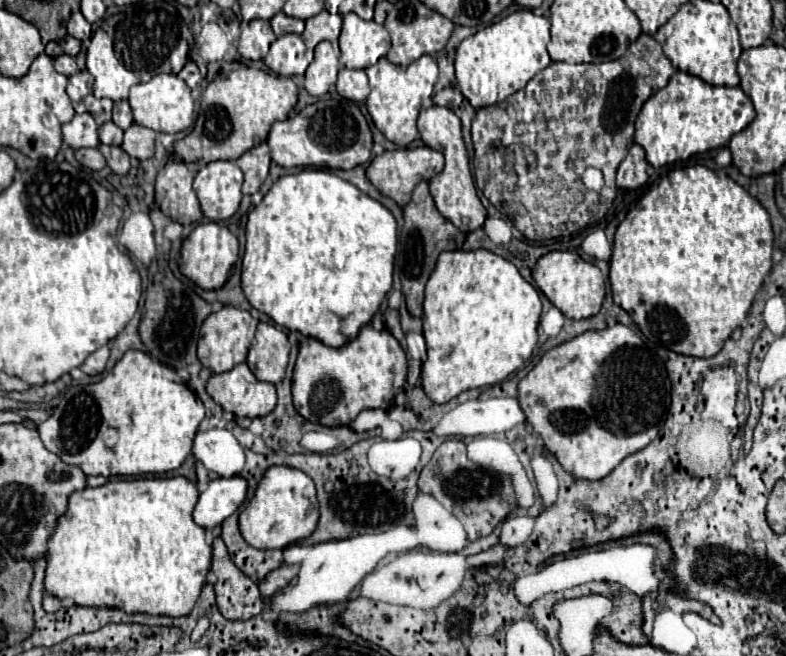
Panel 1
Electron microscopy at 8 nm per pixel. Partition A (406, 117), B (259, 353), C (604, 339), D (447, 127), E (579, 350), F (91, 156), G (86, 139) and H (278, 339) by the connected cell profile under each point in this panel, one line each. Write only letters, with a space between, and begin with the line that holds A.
A
B H
C E
D
F
G

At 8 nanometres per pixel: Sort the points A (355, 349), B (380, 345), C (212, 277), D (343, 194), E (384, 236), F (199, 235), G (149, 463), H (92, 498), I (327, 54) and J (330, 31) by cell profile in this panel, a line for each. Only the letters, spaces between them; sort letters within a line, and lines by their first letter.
A B
C F
D E
G
H
I
J

